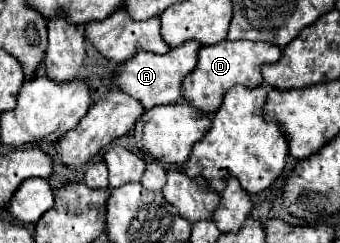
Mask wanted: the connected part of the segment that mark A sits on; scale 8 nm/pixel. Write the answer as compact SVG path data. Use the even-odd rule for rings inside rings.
M187 41L187 43L179 45L177 49L171 49L165 55L139 51L129 63L121 65L119 73L115 73L115 83L121 91L125 91L133 99L141 101L145 105L145 109L151 109L155 105L179 103L179 99L183 97L183 79L195 69L199 47L201 47L201 43Z

